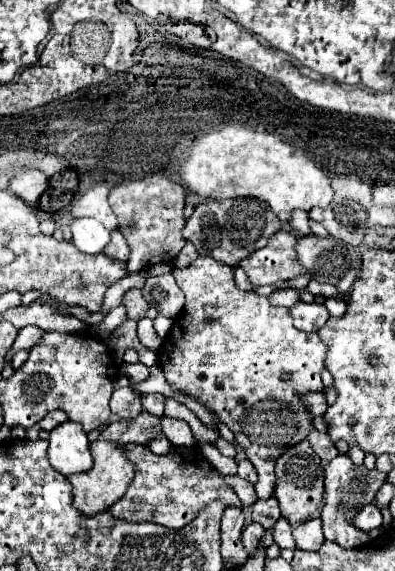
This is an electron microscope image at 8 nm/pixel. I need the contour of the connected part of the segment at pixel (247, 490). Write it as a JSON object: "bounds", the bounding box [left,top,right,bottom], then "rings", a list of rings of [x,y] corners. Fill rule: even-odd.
{"bounds":[224,475,258,509],"rings":[[[234,475],[234,477],[224,477],[224,479],[226,479],[234,489],[236,489],[236,495],[240,497],[244,509],[250,507],[250,505],[254,505],[254,503],[258,501],[256,491],[254,491],[254,485],[248,483],[246,479],[242,479],[242,477],[238,477],[238,475]]]}

